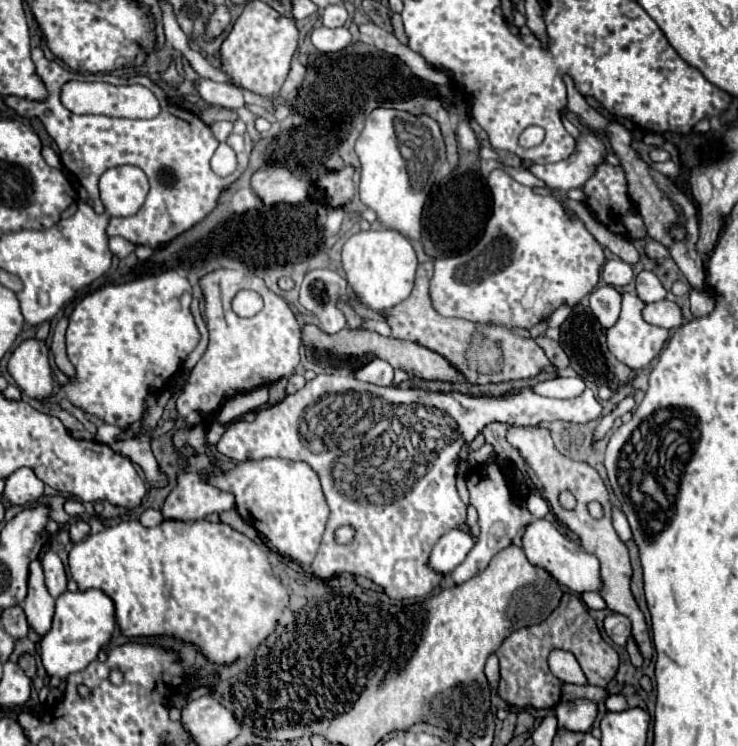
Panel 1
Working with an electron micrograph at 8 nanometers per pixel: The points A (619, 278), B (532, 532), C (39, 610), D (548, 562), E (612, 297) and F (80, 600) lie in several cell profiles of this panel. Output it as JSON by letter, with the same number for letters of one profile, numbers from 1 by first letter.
{"A":1,"B":2,"C":3,"D":2,"E":4,"F":5}

